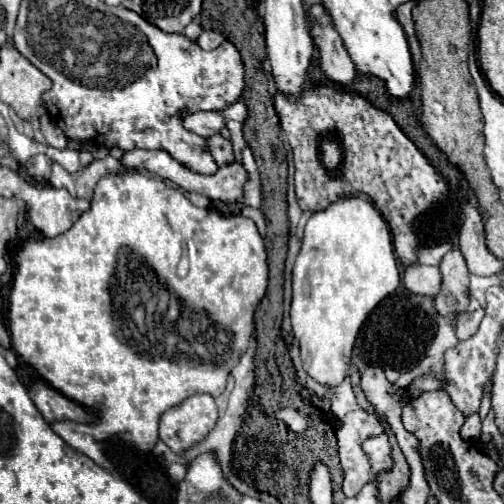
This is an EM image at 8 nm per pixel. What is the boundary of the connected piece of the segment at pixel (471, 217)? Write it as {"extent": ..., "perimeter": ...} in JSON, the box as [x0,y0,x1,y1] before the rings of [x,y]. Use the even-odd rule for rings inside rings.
{"extent":[460,199,502,275],"perimeter":[[[472,199],[462,207],[462,229],[460,229],[460,251],[468,263],[472,275],[494,275],[502,271],[502,261],[498,261],[484,243],[484,223]]]}

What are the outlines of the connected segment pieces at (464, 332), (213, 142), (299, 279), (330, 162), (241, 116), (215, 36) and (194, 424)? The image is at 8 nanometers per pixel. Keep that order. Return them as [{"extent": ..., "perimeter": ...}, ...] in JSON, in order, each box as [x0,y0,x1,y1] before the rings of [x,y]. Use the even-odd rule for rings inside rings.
[{"extent":[456,309,484,341],"perimeter":[[[478,309],[474,313],[458,315],[458,323],[456,323],[456,337],[458,337],[458,341],[466,341],[468,337],[472,337],[472,333],[476,333],[482,317],[484,317],[484,309]]]},{"extent":[206,133,234,165],"perimeter":[[[216,133],[216,137],[206,137],[206,143],[208,143],[210,155],[214,157],[214,161],[218,165],[226,165],[226,163],[234,161],[234,153],[232,153],[230,141],[224,139],[220,133]]]},{"extent":[290,197,400,385],"perimeter":[[[340,197],[324,211],[316,211],[308,219],[302,249],[296,257],[292,271],[294,295],[292,295],[290,319],[294,337],[300,343],[304,369],[308,371],[310,377],[328,385],[338,385],[346,377],[350,353],[364,319],[384,297],[388,297],[398,287],[398,283],[400,273],[396,265],[390,229],[370,201],[362,197]]]},{"extent":[320,139,342,171],"perimeter":[[[324,139],[322,145],[320,145],[320,153],[322,153],[322,163],[326,165],[326,169],[336,171],[340,167],[342,151],[340,151],[340,145],[334,139]]]},{"extent":[223,100,248,122],"perimeter":[[[240,100],[223,111],[223,116],[226,120],[236,120],[244,122],[248,116],[248,110],[244,101]]]},{"extent":[196,31,224,49],"perimeter":[[[202,31],[200,37],[196,39],[196,43],[198,43],[202,49],[216,49],[222,41],[224,41],[224,37],[222,37],[220,33],[214,33],[214,31]]]},{"extent":[160,395,218,453],"perimeter":[[[192,395],[180,407],[166,411],[160,419],[160,439],[174,451],[184,453],[214,429],[218,419],[216,403],[210,395]]]}]

